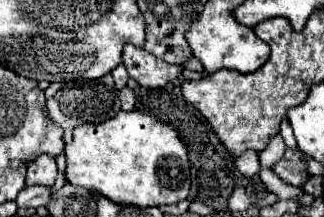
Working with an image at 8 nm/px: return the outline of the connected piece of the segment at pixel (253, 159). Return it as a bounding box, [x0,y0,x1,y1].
[236,150,260,176]

